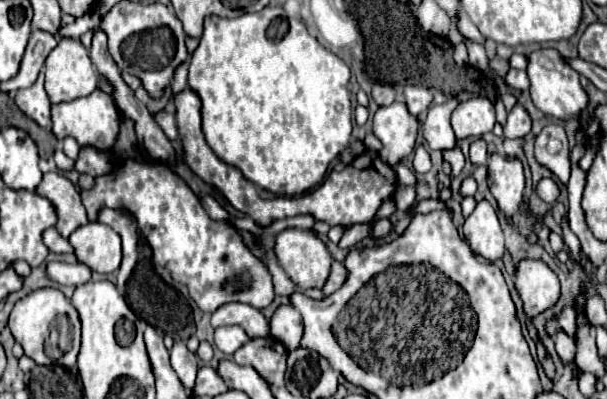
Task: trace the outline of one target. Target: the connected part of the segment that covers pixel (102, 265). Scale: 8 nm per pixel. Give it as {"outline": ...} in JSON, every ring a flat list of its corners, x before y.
{"outline":[[95,221,77,227,69,235,69,243,75,249,77,261,85,263,97,273,111,273,119,269,121,263,121,243,119,235,111,227]]}

